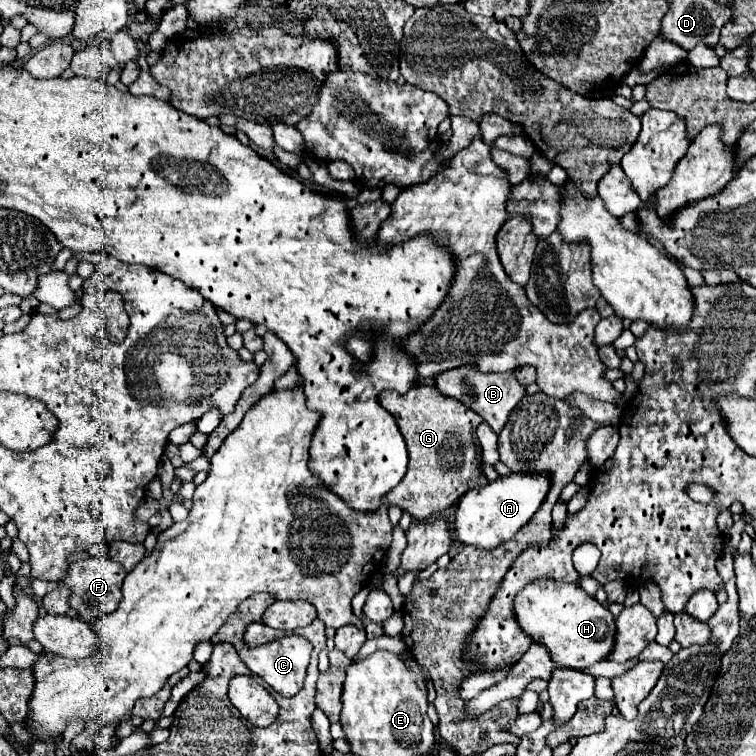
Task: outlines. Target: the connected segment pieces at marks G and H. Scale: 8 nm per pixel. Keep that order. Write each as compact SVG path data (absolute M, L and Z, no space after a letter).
M427 385L411 387L405 395L383 391L379 401L395 417L409 451L409 469L401 483L387 493L389 505L397 505L413 519L423 521L449 509L467 489L487 483L481 471L481 445L477 439L477 427L483 419L475 411Z
M549 579L535 581L515 597L515 615L521 629L535 643L543 643L549 649L551 659L561 667L587 669L613 653L617 633L615 617L579 585L563 585Z

